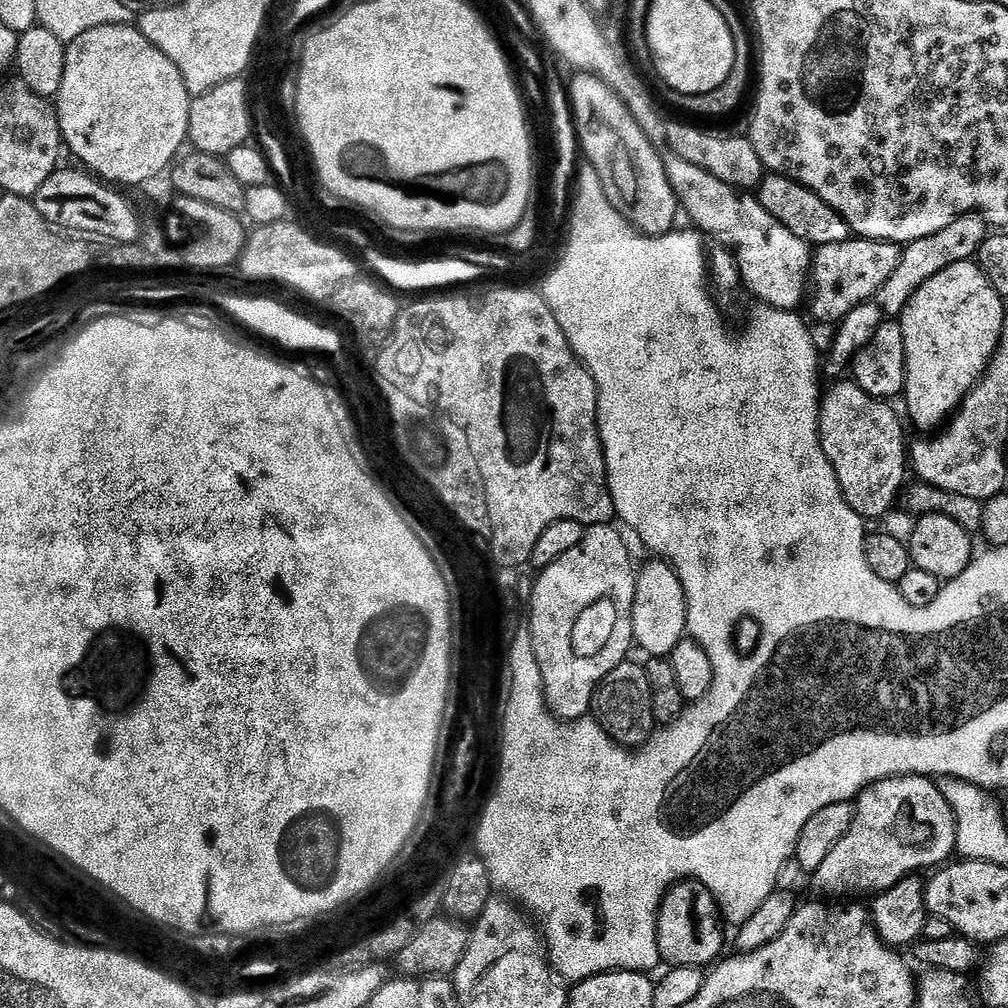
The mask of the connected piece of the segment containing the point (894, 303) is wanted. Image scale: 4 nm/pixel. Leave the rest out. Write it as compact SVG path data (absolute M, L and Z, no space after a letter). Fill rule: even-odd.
M968 212L964 216L958 216L954 222L950 222L946 230L938 234L930 234L930 238L922 238L907 245L901 251L898 270L890 274L886 286L882 286L882 290L874 297L874 304L880 307L881 317L899 317L910 302L912 295L923 284L930 282L934 274L942 274L946 266L954 266L963 260L972 260L979 253L982 242L989 239L988 231L990 231L989 225L979 212Z

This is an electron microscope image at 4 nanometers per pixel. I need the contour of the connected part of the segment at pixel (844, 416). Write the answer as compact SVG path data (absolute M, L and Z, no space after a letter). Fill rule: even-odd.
M851 379L840 380L832 389L823 393L820 402L820 441L822 450L834 466L846 502L865 521L872 522L884 516L892 508L896 495L905 487L904 468L906 472L906 444L904 448L904 428L896 417L891 403L875 400L866 390L862 390Z

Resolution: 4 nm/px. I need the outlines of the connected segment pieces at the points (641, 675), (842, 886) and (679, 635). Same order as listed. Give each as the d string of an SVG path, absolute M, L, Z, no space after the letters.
M629 658L614 670L610 670L592 699L592 712L596 723L611 740L623 744L629 750L636 750L647 744L658 724L652 713L652 691L647 667L643 663L635 664L634 660Z
M890 776L865 788L856 797L854 807L856 813L846 838L826 854L826 862L814 874L816 888L828 895L825 897L875 897L899 880L919 873L919 868L943 865L947 856L956 852L956 819L935 779Z
M652 558L645 568L639 569L632 607L632 638L637 649L641 648L652 658L671 657L674 646L685 639L688 632L688 603L682 582L672 565Z

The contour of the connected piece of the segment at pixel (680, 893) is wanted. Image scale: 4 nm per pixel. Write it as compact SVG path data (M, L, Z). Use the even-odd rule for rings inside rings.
M682 880L673 885L660 905L660 917L656 920L656 937L661 961L672 968L707 969L721 959L724 948L725 921L720 905L699 880Z

